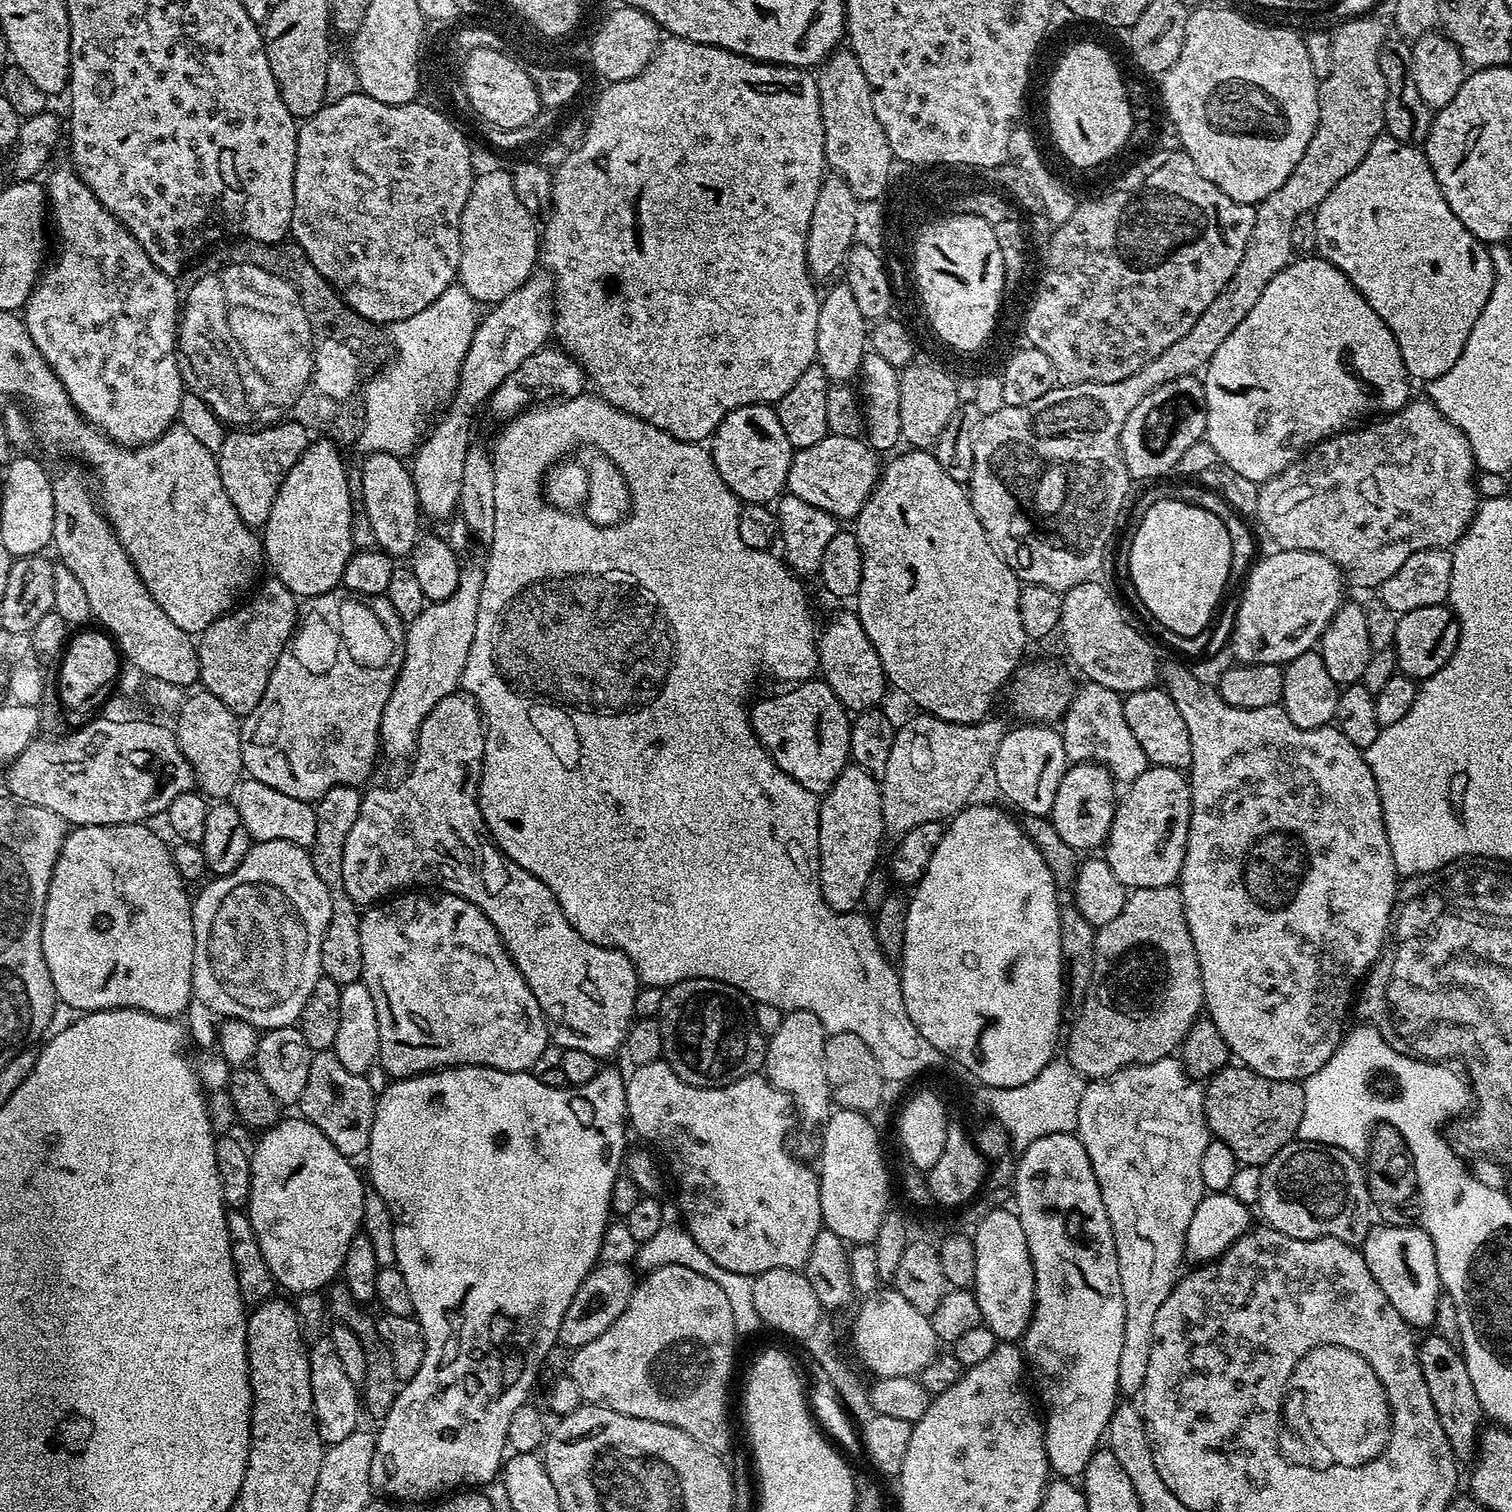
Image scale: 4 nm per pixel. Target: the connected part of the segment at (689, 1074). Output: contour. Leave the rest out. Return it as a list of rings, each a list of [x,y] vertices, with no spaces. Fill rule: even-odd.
[[[694,978],[673,984],[660,1000],[660,1029],[662,1030],[663,1059],[690,1086],[725,1088],[747,1076],[757,1075],[764,1066],[766,1037],[760,1033],[752,1016],[753,1005],[743,992],[734,986],[710,978]]]

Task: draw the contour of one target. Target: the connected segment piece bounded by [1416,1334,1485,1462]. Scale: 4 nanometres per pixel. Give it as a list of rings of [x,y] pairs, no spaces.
[[[1438,1334],[1428,1335],[1432,1336],[1419,1341],[1416,1353],[1422,1366],[1422,1378],[1426,1378],[1426,1390],[1430,1390],[1430,1402],[1434,1402],[1438,1422],[1442,1422],[1446,1442],[1450,1442],[1450,1450],[1457,1461],[1471,1461],[1478,1451],[1482,1431],[1480,1420],[1485,1419],[1484,1411],[1480,1408],[1478,1394],[1474,1394],[1474,1382],[1470,1382],[1470,1370],[1464,1361],[1463,1351]]]

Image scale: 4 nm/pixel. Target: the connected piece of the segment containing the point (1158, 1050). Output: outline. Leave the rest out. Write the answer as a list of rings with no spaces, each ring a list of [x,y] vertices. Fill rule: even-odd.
[[[1167,884],[1131,889],[1122,914],[1118,914],[1114,922],[1106,922],[1096,933],[1094,974],[1082,1006],[1075,1013],[1076,1021],[1068,1032],[1067,1062],[1088,1080],[1100,1080],[1132,1064],[1158,1062],[1183,1045],[1186,1034],[1201,1019],[1203,1008],[1202,974],[1186,926],[1184,899],[1179,887]]]

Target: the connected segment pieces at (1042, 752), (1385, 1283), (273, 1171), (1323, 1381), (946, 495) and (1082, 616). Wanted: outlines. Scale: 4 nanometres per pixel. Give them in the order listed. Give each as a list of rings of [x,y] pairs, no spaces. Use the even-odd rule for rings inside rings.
[[[1044,722],[1020,727],[1009,727],[990,772],[993,777],[996,775],[1001,794],[1014,807],[1020,808],[1021,813],[1048,816],[1054,806],[1054,794],[1058,794],[1058,782],[1062,782],[1064,769],[1069,767],[1070,761],[1055,727]]]
[[[1384,1222],[1381,1228],[1380,1225],[1374,1226],[1364,1240],[1362,1251],[1366,1266],[1370,1266],[1370,1274],[1374,1274],[1374,1282],[1378,1282],[1378,1286],[1382,1286],[1382,1294],[1386,1294],[1386,1298],[1390,1298],[1390,1306],[1394,1306],[1394,1310],[1398,1310],[1398,1314],[1402,1314],[1402,1318],[1407,1322],[1409,1328],[1413,1330],[1431,1329],[1436,1323],[1436,1311],[1442,1295],[1436,1251],[1432,1245],[1432,1239],[1425,1234],[1423,1227],[1412,1227],[1397,1222]]]
[[[281,1119],[259,1133],[260,1141],[250,1152],[252,1173],[246,1205],[270,1274],[291,1294],[320,1292],[341,1275],[346,1246],[364,1222],[366,1191],[361,1173],[359,1176],[352,1165],[355,1163],[343,1156],[318,1126],[295,1119]]]
[[[1323,1348],[1319,1352],[1313,1352],[1297,1369],[1292,1388],[1296,1413],[1305,1419],[1306,1426],[1313,1428],[1315,1436],[1320,1436],[1320,1439],[1328,1444],[1328,1450],[1340,1456],[1340,1460],[1344,1460],[1344,1464],[1367,1462],[1377,1456],[1387,1441],[1390,1418],[1385,1408],[1386,1393],[1377,1383],[1375,1375],[1370,1362],[1366,1362],[1362,1354],[1340,1348]]]
[[[905,451],[901,456],[894,457],[889,464],[883,465],[876,487],[868,495],[868,501],[862,506],[862,510],[854,517],[854,531],[862,550],[862,582],[854,597],[854,611],[862,622],[862,630],[866,630],[866,638],[870,638],[882,662],[884,675],[891,687],[893,684],[902,695],[909,696],[921,713],[928,713],[946,722],[977,724],[993,711],[991,708],[996,695],[999,692],[1001,695],[1002,689],[1011,681],[1016,669],[1025,659],[1024,647],[1029,647],[1030,644],[1028,635],[1022,630],[1022,618],[1018,615],[1018,594],[1022,585],[1015,570],[1000,557],[1000,553],[988,539],[982,522],[978,522],[978,514],[974,514],[972,499],[968,496],[965,485],[950,478],[950,474],[942,470],[931,451]]]
[[[1098,580],[1084,581],[1063,593],[1058,629],[1064,646],[1089,683],[1123,695],[1151,688],[1160,676],[1160,661],[1147,638],[1126,618],[1111,592]]]

